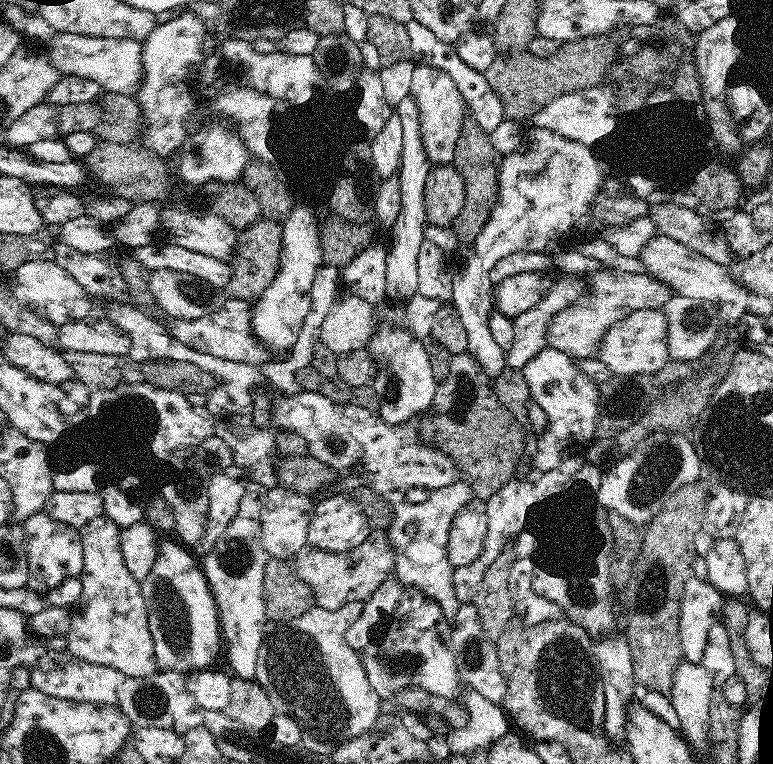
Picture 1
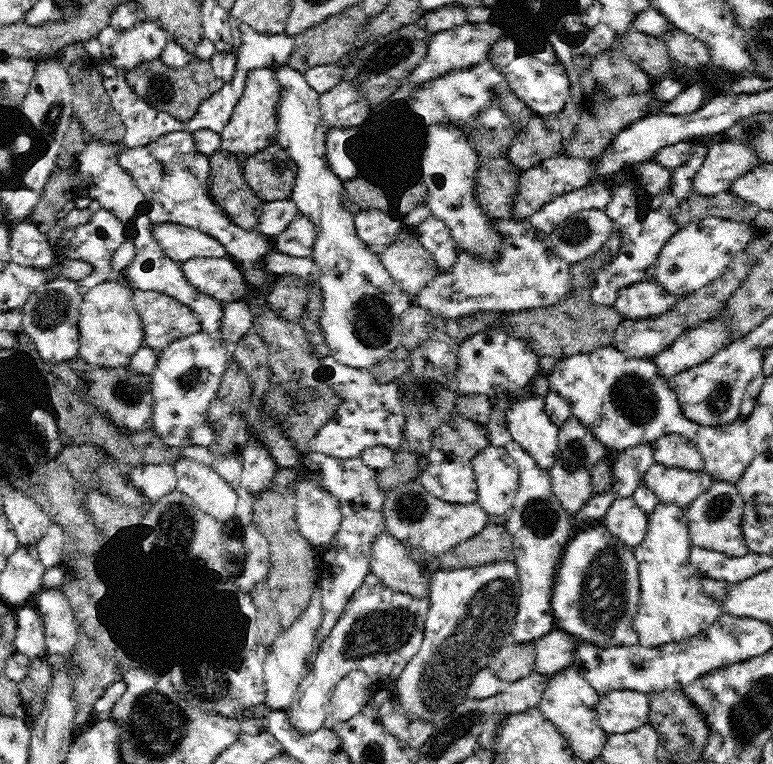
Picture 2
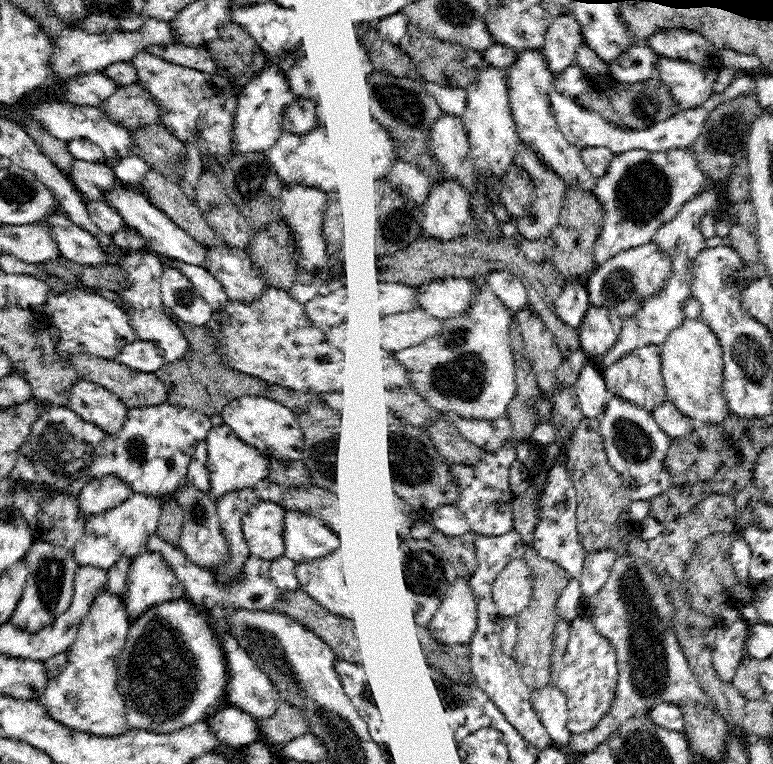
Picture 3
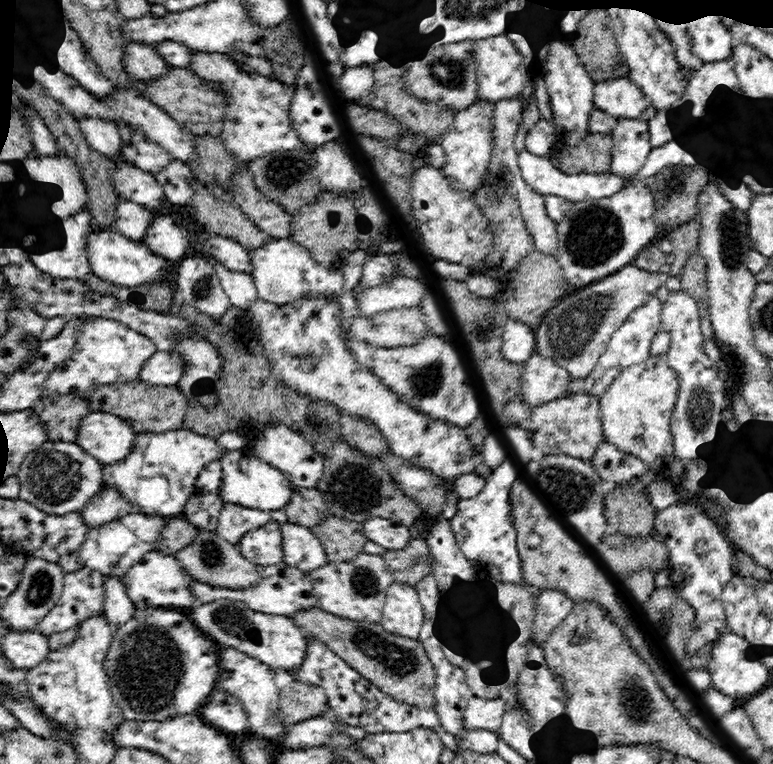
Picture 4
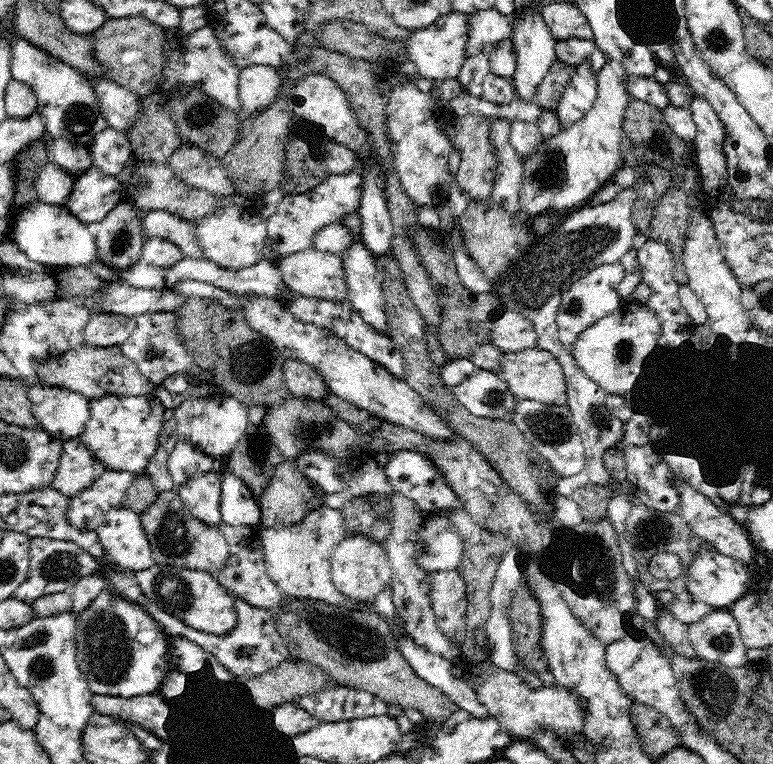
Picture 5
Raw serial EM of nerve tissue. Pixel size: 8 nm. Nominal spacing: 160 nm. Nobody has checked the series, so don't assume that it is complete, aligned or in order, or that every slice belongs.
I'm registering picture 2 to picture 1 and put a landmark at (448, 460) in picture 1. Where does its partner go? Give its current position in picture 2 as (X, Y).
(332, 429)

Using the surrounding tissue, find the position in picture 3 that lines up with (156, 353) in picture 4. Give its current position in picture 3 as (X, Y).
(143, 340)

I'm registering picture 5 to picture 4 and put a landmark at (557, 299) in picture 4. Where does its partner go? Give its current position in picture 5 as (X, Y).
(510, 246)

